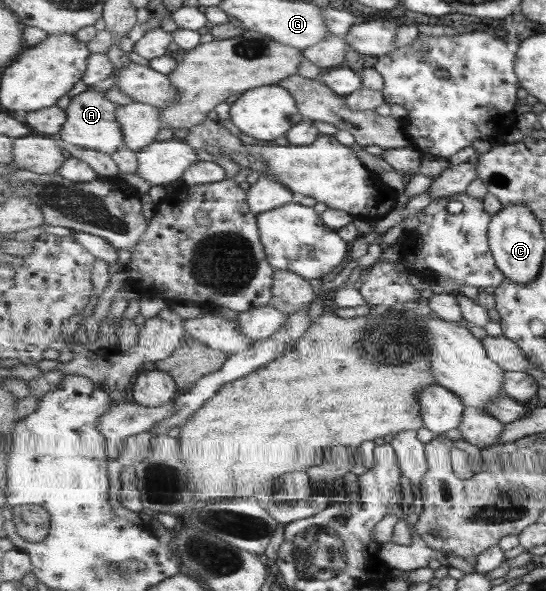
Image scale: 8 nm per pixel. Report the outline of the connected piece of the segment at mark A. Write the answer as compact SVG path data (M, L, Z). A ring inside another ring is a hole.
M85 90L71 99L66 107L67 121L57 134L60 139L83 149L94 149L103 153L114 154L126 147L122 124L118 121L119 105L103 96L104 92Z

